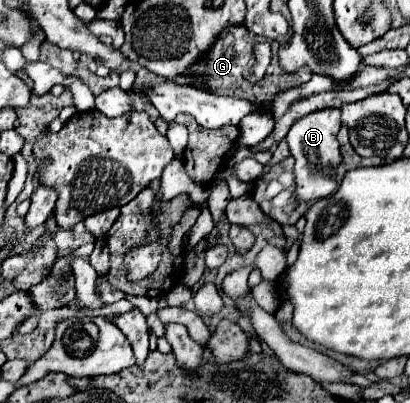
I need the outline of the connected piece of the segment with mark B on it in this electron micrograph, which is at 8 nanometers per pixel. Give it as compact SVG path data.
M323 108L317 112L311 112L291 126L289 134L285 136L291 154L295 158L295 196L299 202L311 202L321 200L329 196L337 188L335 170L341 164L341 152L337 142L337 132L341 128L341 112L339 108Z

